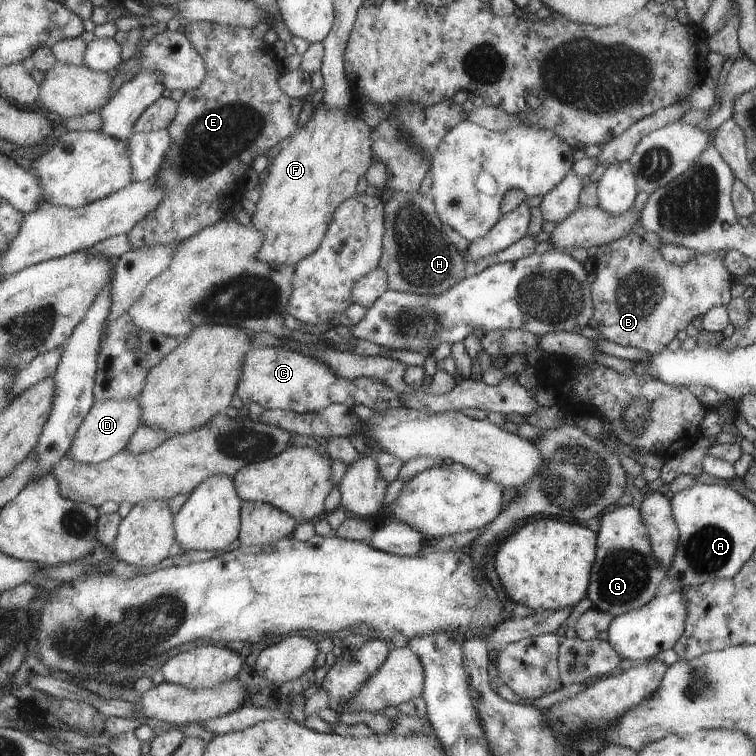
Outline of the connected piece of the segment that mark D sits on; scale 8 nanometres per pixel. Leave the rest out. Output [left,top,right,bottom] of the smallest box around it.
[68,398,141,464]

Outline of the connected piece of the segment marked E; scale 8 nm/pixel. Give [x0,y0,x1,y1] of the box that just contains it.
[127,21,301,249]

